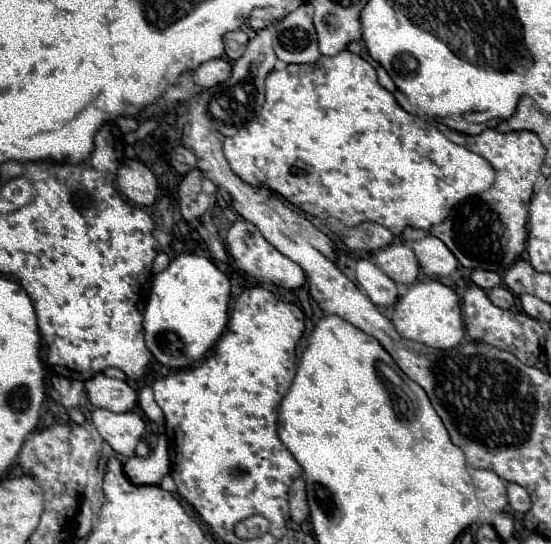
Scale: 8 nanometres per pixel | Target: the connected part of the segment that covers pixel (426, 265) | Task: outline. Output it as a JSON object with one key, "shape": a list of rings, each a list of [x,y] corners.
{"shape":[[[426,236],[420,240],[410,242],[410,248],[414,250],[420,272],[424,272],[430,278],[444,278],[450,276],[458,268],[458,261],[452,252],[438,240],[436,236]]]}

